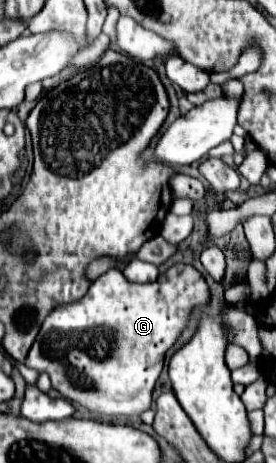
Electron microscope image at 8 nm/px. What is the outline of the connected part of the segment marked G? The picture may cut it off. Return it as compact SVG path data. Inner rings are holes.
M173 265L167 273L159 275L155 283L143 285L127 281L117 269L109 269L91 283L81 301L59 305L53 309L53 313L49 313L33 347L29 349L25 365L39 373L47 373L53 389L57 389L65 399L87 407L89 411L125 417L139 415L151 407L153 387L161 375L165 353L177 341L189 313L205 303L209 303L209 287L203 275L191 265Z

